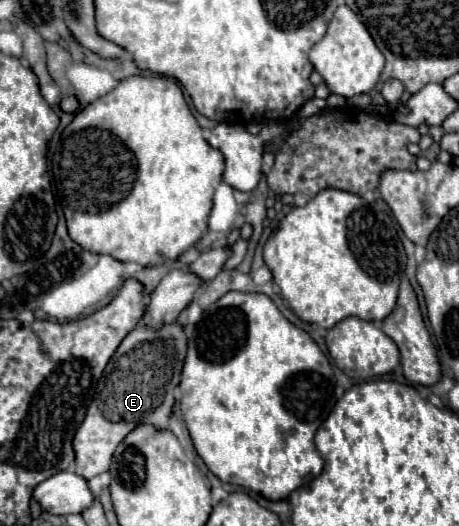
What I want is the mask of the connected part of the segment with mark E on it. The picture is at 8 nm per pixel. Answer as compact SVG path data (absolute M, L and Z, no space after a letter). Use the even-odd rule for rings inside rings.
M177 321L165 323L159 329L151 329L149 325L141 323L121 341L119 349L105 367L99 391L87 407L85 419L77 429L77 435L73 435L73 471L77 475L91 479L109 471L117 443L121 443L121 439L125 439L125 435L133 431L133 427L141 423L149 423L157 429L169 427L169 417L175 405L175 389L179 385L185 353L187 335Z

